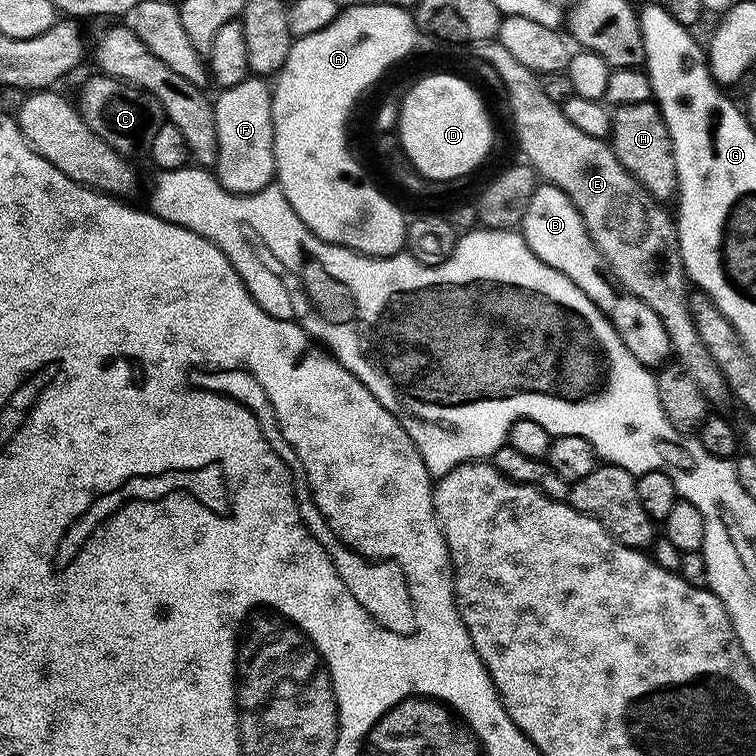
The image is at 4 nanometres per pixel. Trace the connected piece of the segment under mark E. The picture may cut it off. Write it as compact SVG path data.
M485 42L475 45L474 52L488 60L508 95L516 136L524 151L523 159L547 183L568 195L572 205L580 211L594 246L602 258L606 258L618 282L658 314L662 326L666 326L666 338L670 338L675 363L694 378L709 405L729 403L726 378L722 378L718 362L710 358L702 338L698 338L698 326L694 326L694 318L688 309L690 284L684 274L684 263L680 261L680 240L676 237L673 213L668 213L664 209L667 207L652 197L624 168L608 140L590 138L590 134L582 134L578 126L573 126L566 119L563 107L546 98L546 90L542 90L537 73L526 70L522 62L506 51L506 46Z

